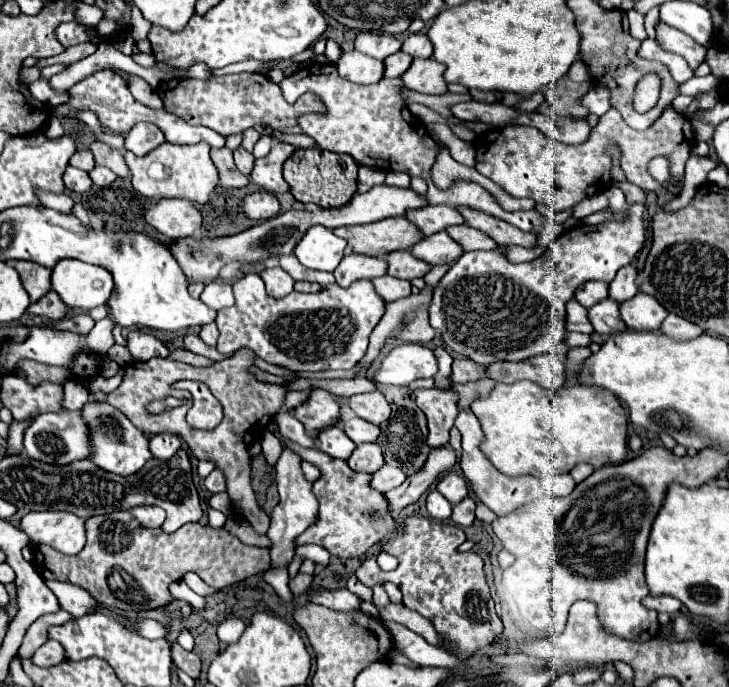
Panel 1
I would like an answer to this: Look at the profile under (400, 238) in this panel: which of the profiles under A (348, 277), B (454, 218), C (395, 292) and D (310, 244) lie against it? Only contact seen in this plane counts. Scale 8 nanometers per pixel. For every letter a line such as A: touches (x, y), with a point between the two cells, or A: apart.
A: touches (366, 254)
B: touches (416, 226)
C: apart
D: touches (344, 238)

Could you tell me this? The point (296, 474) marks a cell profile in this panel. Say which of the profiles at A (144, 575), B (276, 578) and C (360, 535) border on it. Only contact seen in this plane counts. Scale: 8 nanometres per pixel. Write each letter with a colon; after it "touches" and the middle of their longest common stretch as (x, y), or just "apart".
A: touches (270, 556)
B: touches (279, 566)
C: touches (315, 519)

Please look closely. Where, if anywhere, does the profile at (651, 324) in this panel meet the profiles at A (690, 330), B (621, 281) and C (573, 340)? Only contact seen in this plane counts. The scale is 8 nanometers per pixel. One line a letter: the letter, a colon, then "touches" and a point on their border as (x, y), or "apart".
A: touches (662, 321)
B: touches (630, 298)
C: apart

